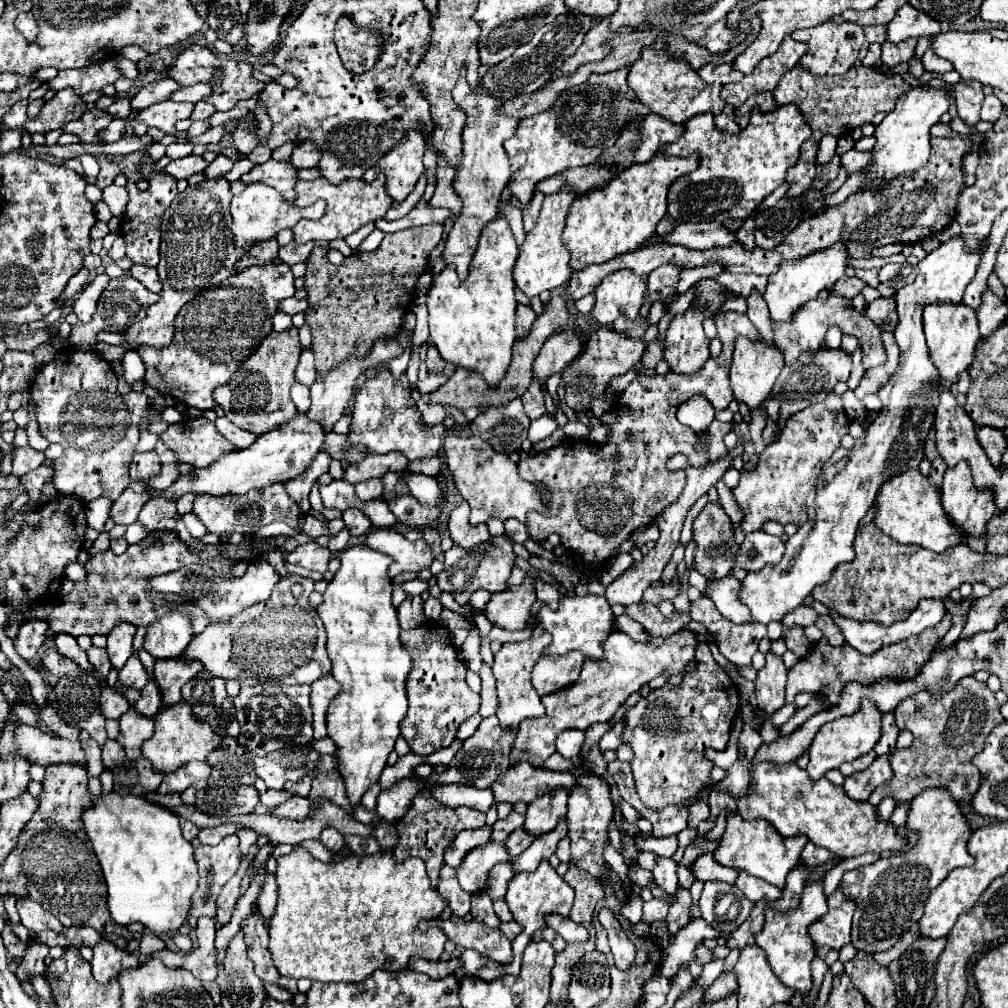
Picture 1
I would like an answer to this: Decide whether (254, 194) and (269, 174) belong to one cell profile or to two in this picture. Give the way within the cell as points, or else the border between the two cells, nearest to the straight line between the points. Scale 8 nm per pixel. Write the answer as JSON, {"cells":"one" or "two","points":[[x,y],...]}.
{"cells":"two","points":[[247,185],[268,185],[270,188],[276,189],[276,192],[279,192],[280,196],[285,201],[292,202]]}

